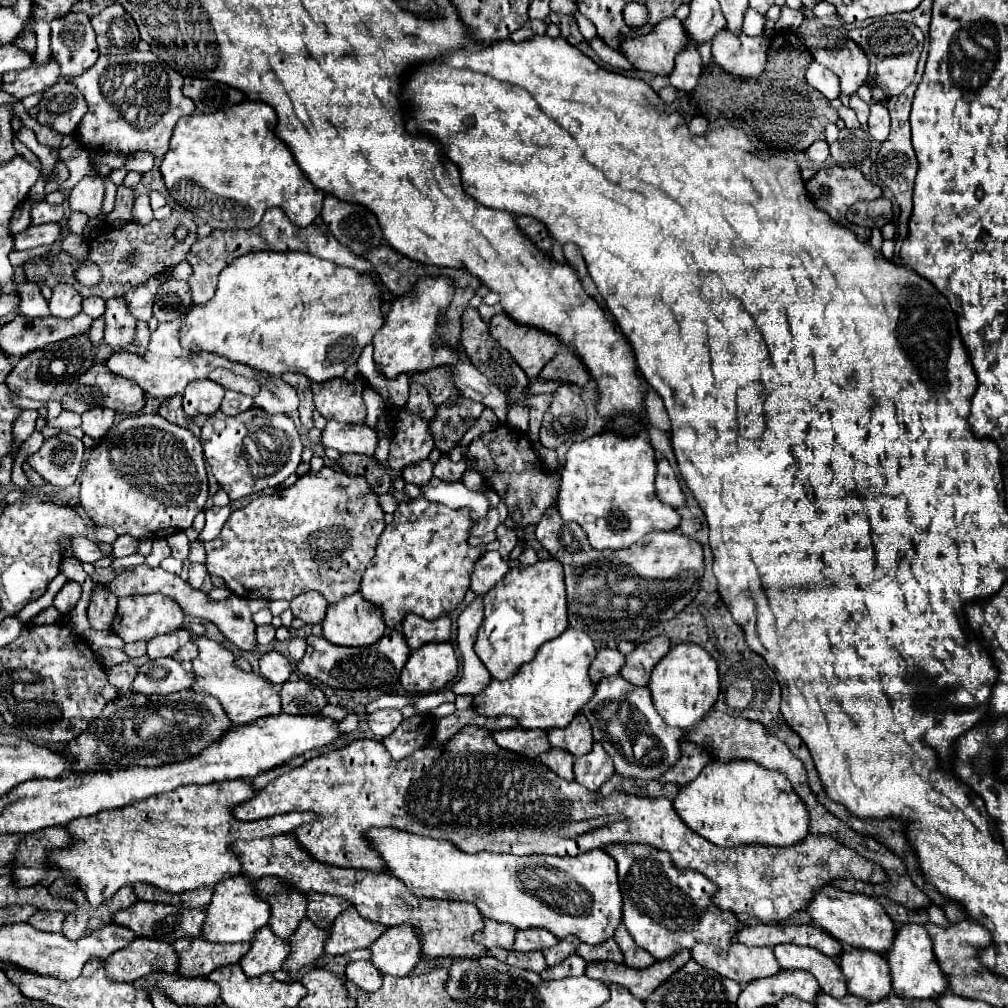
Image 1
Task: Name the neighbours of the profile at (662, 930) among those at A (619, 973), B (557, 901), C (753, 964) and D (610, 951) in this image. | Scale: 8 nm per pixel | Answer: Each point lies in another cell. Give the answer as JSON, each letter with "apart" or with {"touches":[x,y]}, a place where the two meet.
{"A":{"touches":[676,954]},"B":{"touches":[618,881]},"C":{"touches":[713,946]},"D":"apart"}

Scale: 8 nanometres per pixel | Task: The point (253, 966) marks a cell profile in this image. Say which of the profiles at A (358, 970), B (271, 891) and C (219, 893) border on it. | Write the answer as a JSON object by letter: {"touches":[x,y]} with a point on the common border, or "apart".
{"A":"apart","B":{"touches":[276,935]},"C":{"touches":[256,932]}}

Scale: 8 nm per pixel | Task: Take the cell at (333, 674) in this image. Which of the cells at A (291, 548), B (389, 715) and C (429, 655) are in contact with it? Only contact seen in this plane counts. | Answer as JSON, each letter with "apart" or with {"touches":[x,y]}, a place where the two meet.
{"A":"apart","B":"apart","C":{"touches":[404,666]}}

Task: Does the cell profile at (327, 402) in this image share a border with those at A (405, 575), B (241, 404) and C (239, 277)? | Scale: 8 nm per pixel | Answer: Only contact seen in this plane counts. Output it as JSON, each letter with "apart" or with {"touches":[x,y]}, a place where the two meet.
{"A":"apart","B":"apart","C":{"touches":[327,380]}}

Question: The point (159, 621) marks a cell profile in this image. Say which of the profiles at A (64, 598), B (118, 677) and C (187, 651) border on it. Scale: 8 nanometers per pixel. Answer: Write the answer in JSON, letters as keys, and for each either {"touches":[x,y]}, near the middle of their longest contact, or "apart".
{"A":"apart","B":"apart","C":"apart"}

